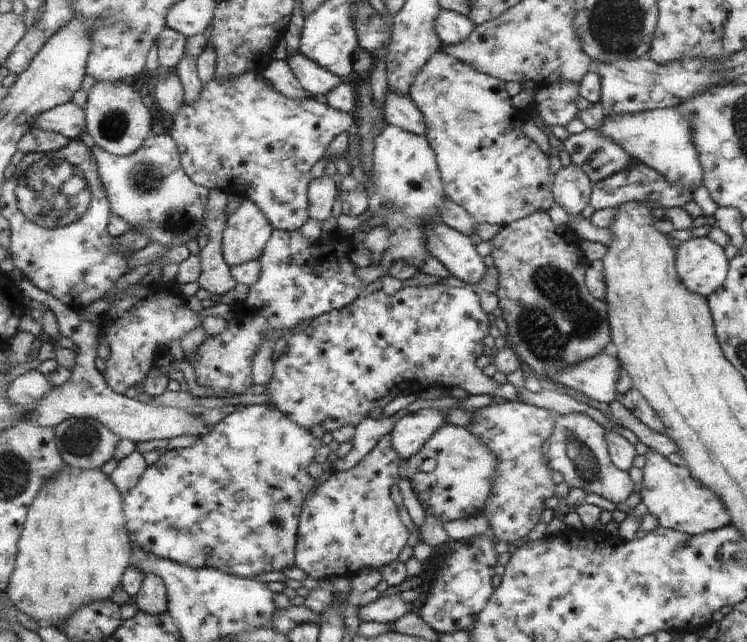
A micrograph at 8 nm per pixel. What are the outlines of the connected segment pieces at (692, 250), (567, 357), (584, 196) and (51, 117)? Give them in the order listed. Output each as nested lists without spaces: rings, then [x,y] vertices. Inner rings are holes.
[[[693,237],[675,248],[674,267],[679,282],[705,299],[723,284],[728,260],[723,248],[708,237]]]
[[[546,212],[533,213],[524,219],[513,221],[506,225],[500,225],[499,231],[490,238],[492,247],[490,250],[491,258],[493,258],[492,266],[497,269],[497,289],[494,294],[498,302],[498,319],[505,322],[507,332],[509,333],[508,346],[511,346],[512,351],[518,356],[518,360],[524,369],[533,373],[535,378],[550,378],[550,376],[563,367],[568,367],[573,363],[579,364],[580,360],[588,359],[595,356],[603,350],[603,347],[610,341],[609,325],[607,324],[608,318],[606,313],[606,304],[604,301],[593,298],[584,283],[585,260],[582,257],[580,245],[571,243],[566,234],[556,234],[552,231],[553,227],[551,219],[549,219]]]
[[[570,163],[552,176],[550,193],[554,202],[559,204],[571,218],[588,204],[591,187],[592,182],[581,167]]]
[[[72,101],[35,115],[33,120],[34,127],[61,133],[70,140],[77,140],[85,132],[88,124],[84,106],[80,107]]]

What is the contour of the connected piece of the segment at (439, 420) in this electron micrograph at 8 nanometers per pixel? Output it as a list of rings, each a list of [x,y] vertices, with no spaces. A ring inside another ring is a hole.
[[[421,409],[398,420],[390,435],[395,450],[403,460],[416,455],[444,426],[444,411],[447,410]]]

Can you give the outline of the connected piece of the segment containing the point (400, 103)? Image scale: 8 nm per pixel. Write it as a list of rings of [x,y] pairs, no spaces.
[[[389,88],[384,100],[384,117],[389,125],[393,124],[424,137],[427,134],[428,124],[411,95],[399,94]]]

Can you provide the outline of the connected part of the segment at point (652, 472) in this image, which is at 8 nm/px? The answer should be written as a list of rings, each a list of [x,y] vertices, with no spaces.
[[[648,450],[644,457],[639,490],[640,502],[644,504],[647,513],[655,516],[658,526],[694,535],[730,524],[725,506],[708,488],[701,486],[690,475],[685,465],[673,465],[657,451]]]

